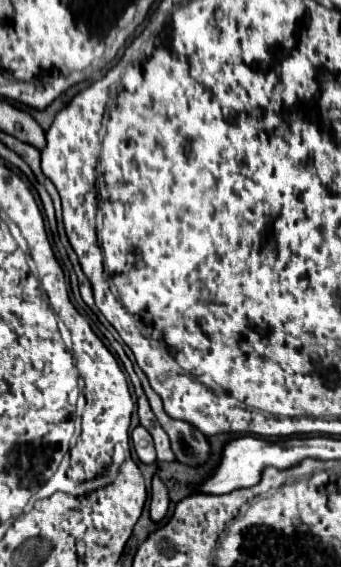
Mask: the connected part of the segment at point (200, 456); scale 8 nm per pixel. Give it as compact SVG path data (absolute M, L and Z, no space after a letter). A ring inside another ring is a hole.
M143 382L143 388L145 388L147 396L151 398L149 404L151 404L153 414L157 416L159 424L171 438L171 448L175 452L175 458L187 466L205 464L209 460L209 452L211 452L209 440L195 426L169 418L161 406L161 398L157 398L157 394L153 394L153 390L149 388L149 382Z

